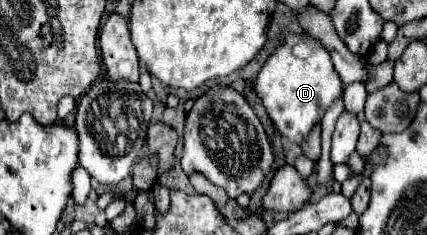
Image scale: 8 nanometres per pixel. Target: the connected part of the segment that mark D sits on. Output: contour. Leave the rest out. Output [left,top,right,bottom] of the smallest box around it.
[254,34,342,144]

